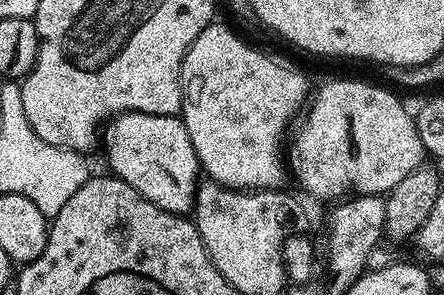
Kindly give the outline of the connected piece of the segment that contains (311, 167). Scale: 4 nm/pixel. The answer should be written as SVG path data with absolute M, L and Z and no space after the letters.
M334 79L319 91L317 88L297 127L294 140L292 135L288 143L288 171L308 194L318 199L338 201L349 195L385 196L428 159L415 116L406 112L405 105L388 88L361 83L358 79Z

